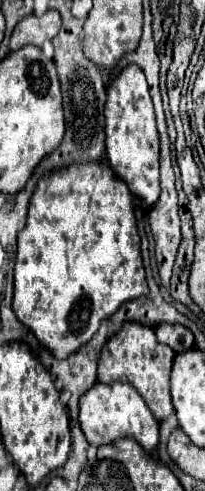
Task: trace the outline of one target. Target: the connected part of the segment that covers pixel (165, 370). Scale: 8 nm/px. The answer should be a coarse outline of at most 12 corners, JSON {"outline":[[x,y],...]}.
{"outline":[[127,321],[101,351],[99,383],[131,383],[153,415],[173,413],[175,351]]}

